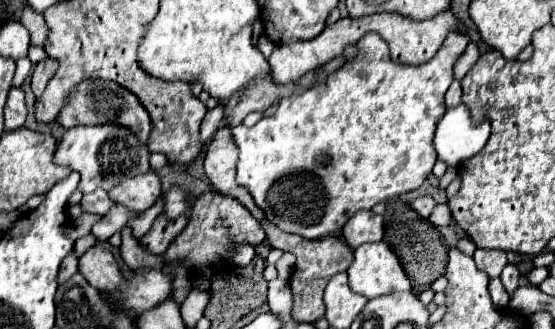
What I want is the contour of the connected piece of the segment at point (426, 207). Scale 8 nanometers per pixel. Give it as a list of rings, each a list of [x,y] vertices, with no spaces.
[[[428,196],[418,198],[418,200],[414,200],[414,202],[412,202],[412,208],[414,208],[414,210],[416,210],[416,212],[422,216],[422,218],[428,218],[428,216],[432,214],[434,206],[436,206],[434,198],[428,198]]]

